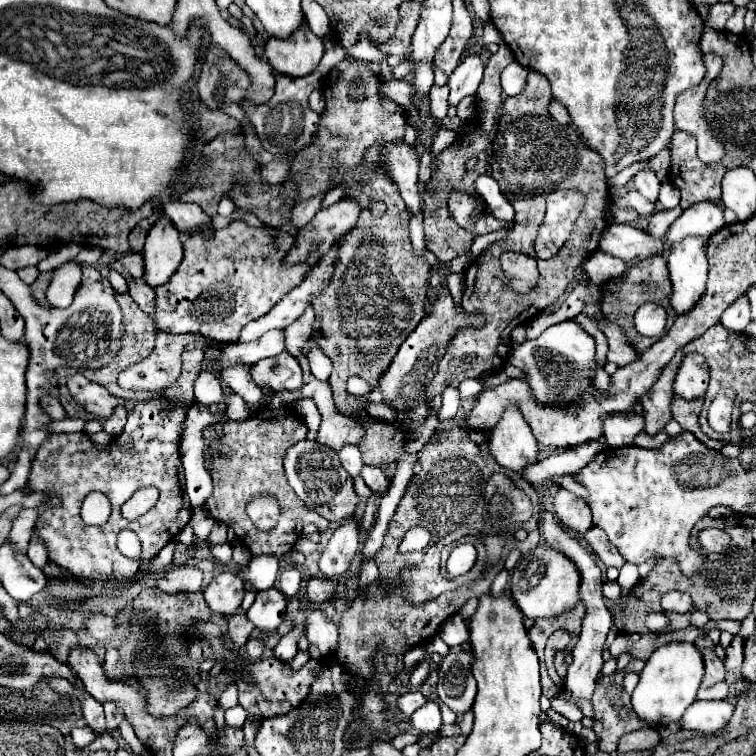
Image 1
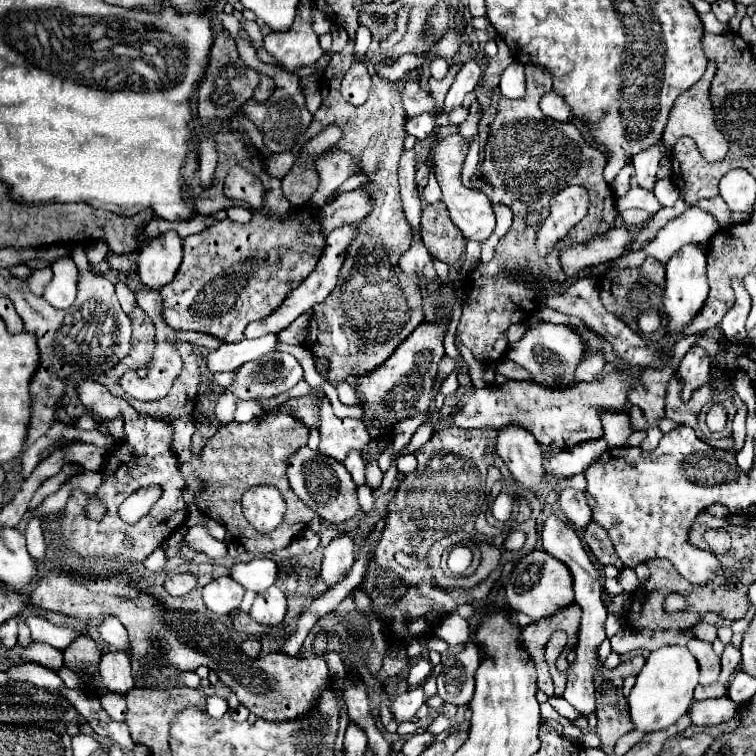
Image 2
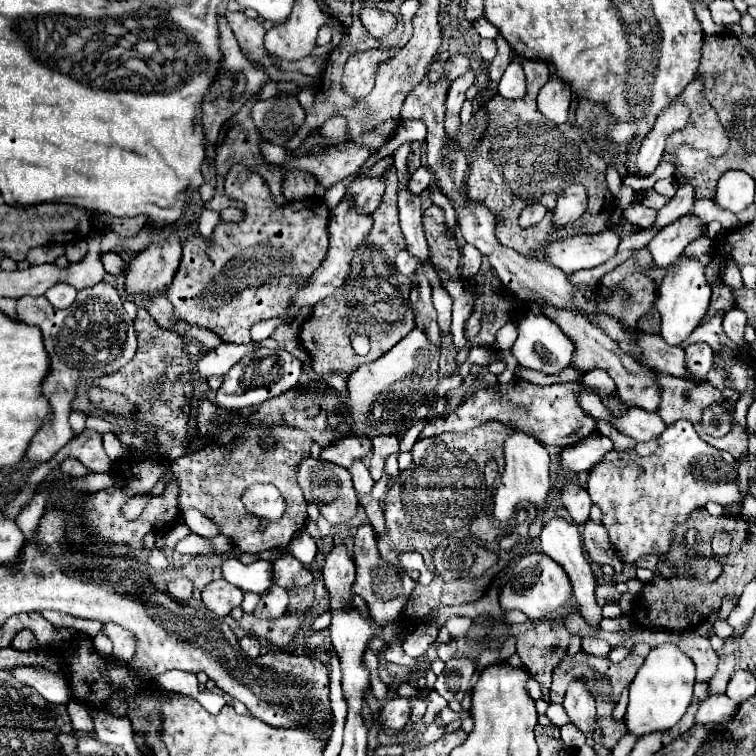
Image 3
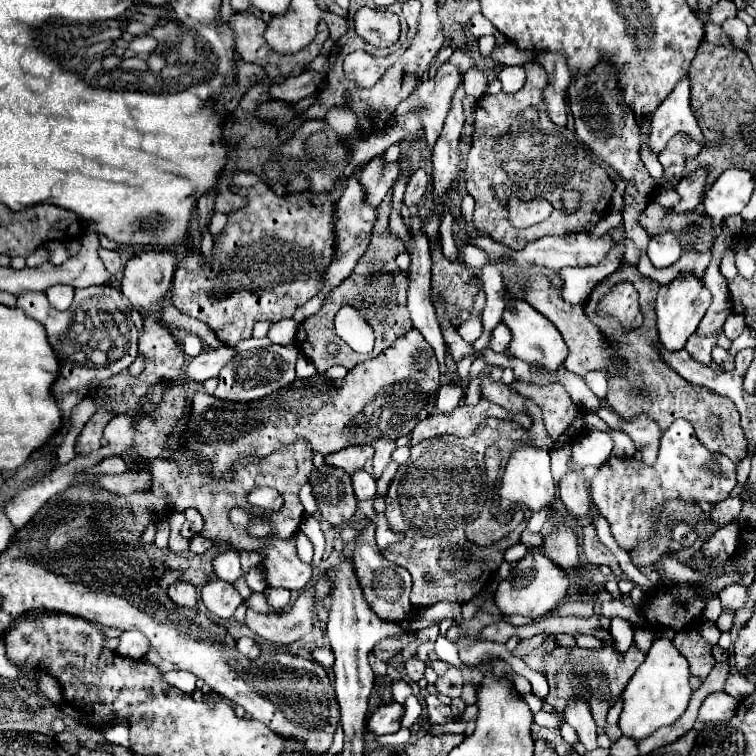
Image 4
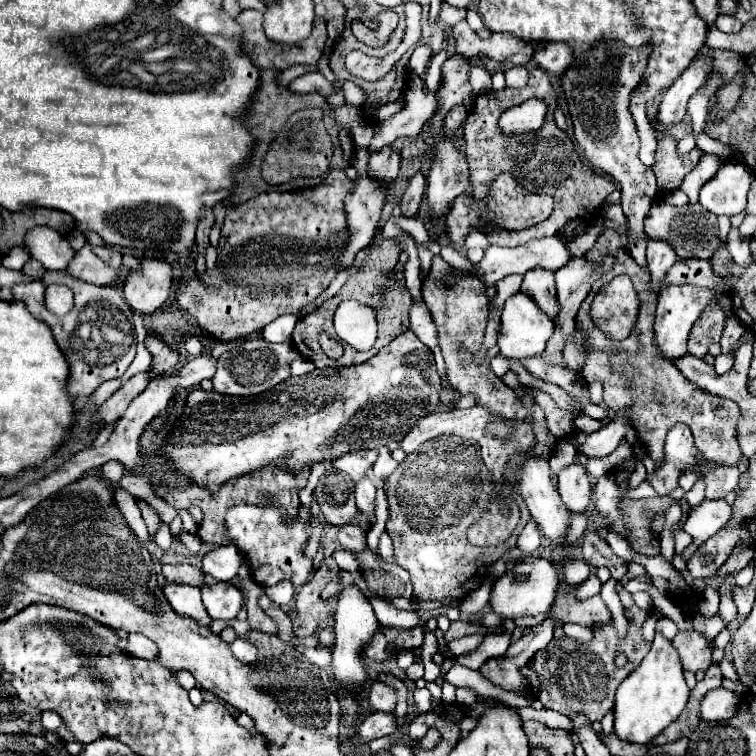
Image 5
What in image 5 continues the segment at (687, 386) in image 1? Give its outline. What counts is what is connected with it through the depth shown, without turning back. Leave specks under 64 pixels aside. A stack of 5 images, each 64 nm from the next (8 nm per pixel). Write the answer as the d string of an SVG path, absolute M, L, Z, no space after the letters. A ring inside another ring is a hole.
M710 302L692 326L692 332L688 336L688 352L692 356L704 358L704 354L708 354L708 346L720 340L724 322L726 314L722 312L722 308L716 302Z

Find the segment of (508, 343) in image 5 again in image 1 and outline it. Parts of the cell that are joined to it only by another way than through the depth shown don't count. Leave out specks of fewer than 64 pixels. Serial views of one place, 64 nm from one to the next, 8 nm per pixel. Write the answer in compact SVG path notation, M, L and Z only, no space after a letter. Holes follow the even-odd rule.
M572 320L548 326L538 340L526 340L510 350L510 364L528 374L530 388L542 404L572 404L578 402L584 388L592 386L594 374L594 348L596 342Z

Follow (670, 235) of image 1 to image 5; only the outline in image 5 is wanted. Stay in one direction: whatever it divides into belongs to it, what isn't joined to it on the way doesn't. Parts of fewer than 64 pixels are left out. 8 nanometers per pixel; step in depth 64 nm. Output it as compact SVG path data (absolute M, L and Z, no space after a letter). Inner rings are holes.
M648 240L648 272L650 272L650 290L660 294L664 288L664 276L670 270L670 266L676 262L676 254L670 244L664 244L660 240Z

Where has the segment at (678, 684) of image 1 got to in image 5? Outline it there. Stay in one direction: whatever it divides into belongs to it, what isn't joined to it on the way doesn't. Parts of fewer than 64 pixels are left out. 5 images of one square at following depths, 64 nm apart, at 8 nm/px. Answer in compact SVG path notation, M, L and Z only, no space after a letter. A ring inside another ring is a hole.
M656 632L652 650L642 660L642 664L630 672L616 690L614 700L614 734L620 740L634 744L650 744L666 726L670 726L688 702L690 688L686 686L680 658L660 632Z

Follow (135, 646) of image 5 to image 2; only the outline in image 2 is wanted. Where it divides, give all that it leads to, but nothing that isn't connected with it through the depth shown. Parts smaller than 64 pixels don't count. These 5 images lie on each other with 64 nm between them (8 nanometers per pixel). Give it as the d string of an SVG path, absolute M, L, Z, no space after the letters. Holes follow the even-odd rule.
M106 618L104 622L100 622L98 632L100 632L100 638L102 638L104 642L108 642L110 646L114 646L116 650L124 650L124 652L130 650L130 644L128 644L128 632L126 632L124 626L118 624L116 620Z

